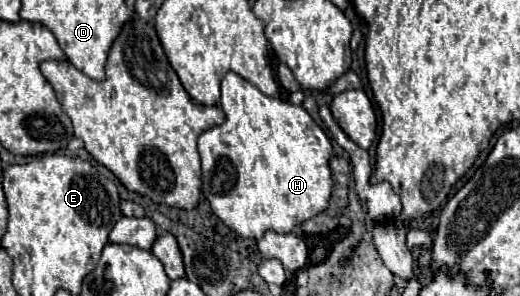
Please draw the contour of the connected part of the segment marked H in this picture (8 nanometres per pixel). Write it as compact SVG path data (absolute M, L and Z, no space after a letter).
M227 73L221 81L221 109L227 119L223 125L201 133L199 153L203 167L203 195L211 203L213 213L225 221L229 229L245 239L261 239L269 229L291 233L297 223L309 221L327 209L333 187L329 171L331 139L301 105L263 95L237 73Z

